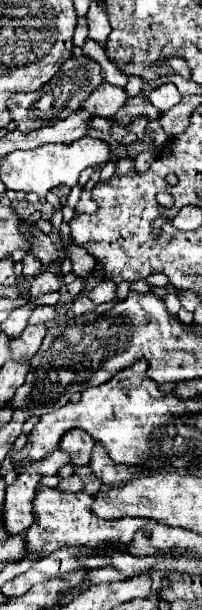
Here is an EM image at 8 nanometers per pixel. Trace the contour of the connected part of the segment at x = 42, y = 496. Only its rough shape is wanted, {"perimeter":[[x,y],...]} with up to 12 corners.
{"perimeter":[[39,487],[31,547],[133,539],[147,519],[99,519],[87,493]]}

